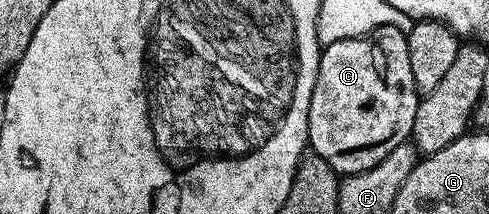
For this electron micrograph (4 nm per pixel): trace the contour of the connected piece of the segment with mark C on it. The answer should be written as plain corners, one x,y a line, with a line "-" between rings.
392,25
377,27
369,35
335,41
321,53
309,106
308,146
314,154
329,162
338,176
363,173
379,165
383,157
412,136
418,102
419,92
411,73
409,37
402,28

